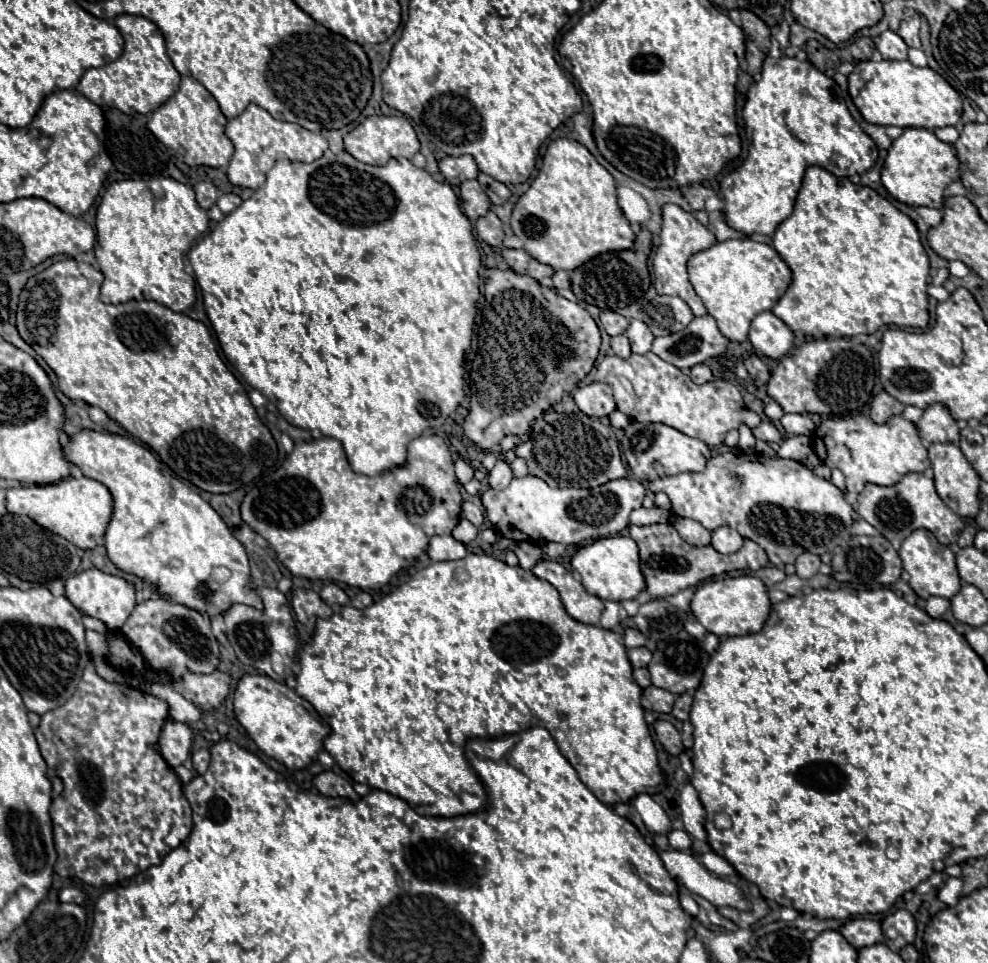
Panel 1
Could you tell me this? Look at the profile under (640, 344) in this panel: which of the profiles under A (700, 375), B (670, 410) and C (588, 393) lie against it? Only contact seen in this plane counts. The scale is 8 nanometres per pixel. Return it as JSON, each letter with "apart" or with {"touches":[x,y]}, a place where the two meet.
{"A":"apart","B":{"touches":[641,354]},"C":"apart"}

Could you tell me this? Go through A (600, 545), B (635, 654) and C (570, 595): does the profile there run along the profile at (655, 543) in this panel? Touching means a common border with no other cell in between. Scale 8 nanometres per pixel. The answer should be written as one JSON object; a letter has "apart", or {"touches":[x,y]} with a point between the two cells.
{"A":{"touches":[639,561]},"B":"apart","C":"apart"}

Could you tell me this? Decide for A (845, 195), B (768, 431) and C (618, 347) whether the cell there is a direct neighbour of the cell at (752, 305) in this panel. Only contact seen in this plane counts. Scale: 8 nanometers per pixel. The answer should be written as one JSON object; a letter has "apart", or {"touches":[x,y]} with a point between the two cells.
{"A":{"touches":[790,271]},"B":"apart","C":"apart"}

